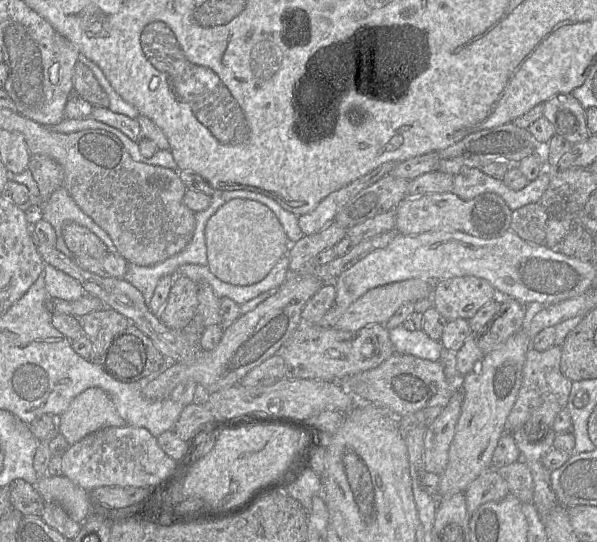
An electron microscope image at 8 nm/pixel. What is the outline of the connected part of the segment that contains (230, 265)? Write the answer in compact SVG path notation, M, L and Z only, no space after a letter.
M232 199L218 208L206 223L205 238L209 270L221 281L238 286L264 279L291 247L272 210L249 199Z

